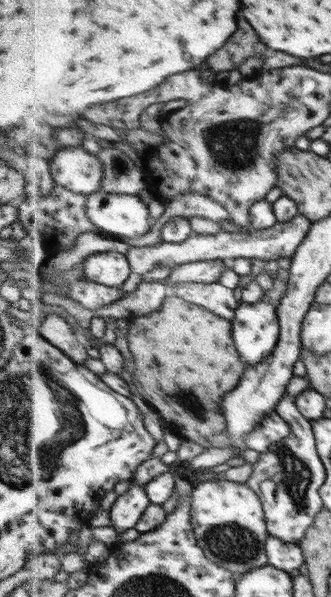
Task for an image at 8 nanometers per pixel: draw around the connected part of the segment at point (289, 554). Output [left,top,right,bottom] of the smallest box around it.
[266,537,306,573]

